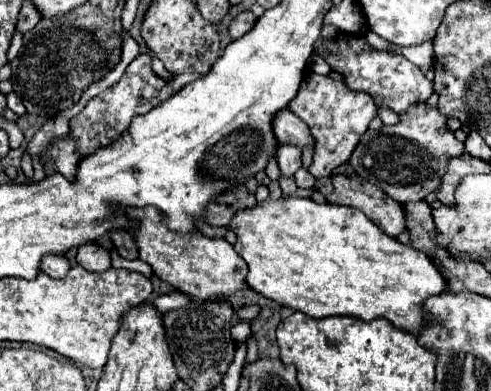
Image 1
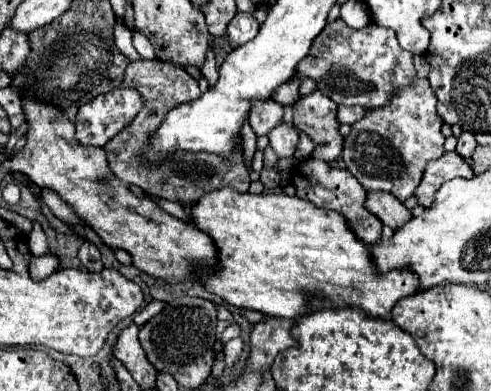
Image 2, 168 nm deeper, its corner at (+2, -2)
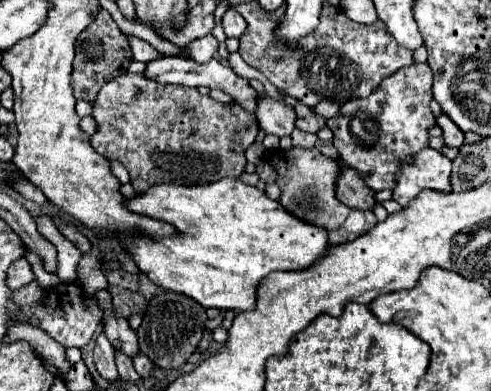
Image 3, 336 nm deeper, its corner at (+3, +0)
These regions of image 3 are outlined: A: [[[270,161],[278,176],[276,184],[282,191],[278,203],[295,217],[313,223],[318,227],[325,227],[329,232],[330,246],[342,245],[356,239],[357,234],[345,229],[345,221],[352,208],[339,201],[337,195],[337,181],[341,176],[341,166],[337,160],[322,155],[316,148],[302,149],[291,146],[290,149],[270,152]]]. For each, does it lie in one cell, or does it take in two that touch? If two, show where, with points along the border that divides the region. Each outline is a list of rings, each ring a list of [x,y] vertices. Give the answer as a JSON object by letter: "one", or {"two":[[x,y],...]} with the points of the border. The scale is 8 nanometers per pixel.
{"A":"one"}

